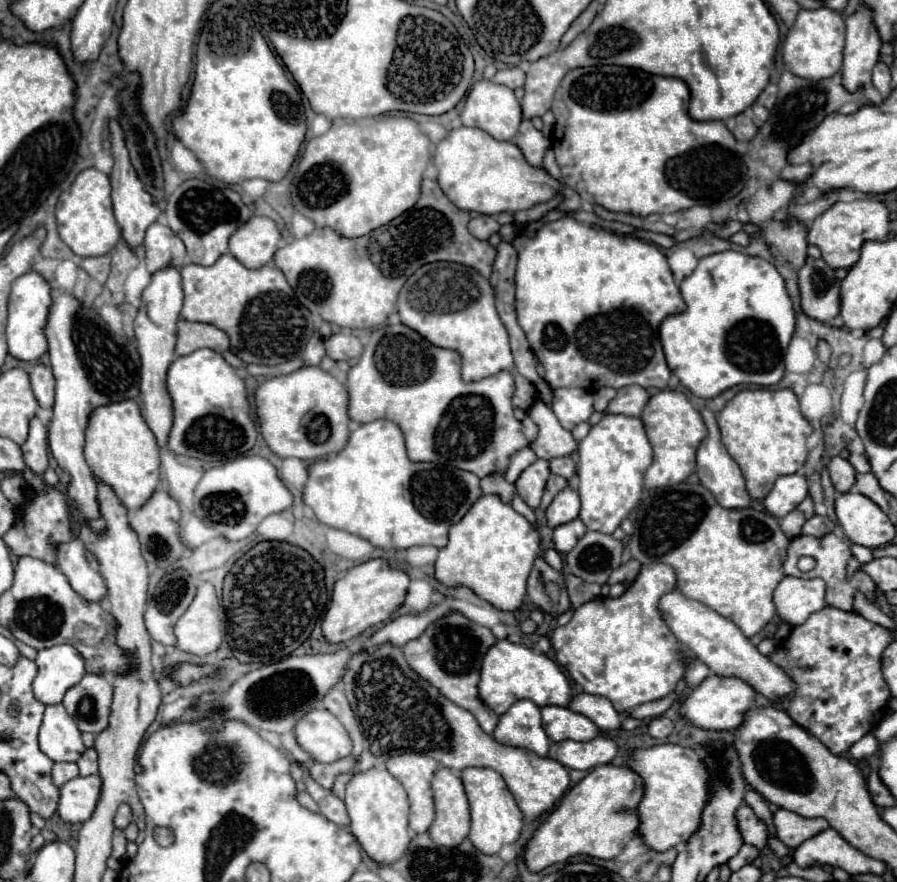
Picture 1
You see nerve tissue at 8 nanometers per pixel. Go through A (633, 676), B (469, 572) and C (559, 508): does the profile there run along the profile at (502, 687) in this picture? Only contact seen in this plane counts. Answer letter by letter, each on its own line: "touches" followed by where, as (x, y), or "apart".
A: touches (563, 669)
B: apart
C: apart

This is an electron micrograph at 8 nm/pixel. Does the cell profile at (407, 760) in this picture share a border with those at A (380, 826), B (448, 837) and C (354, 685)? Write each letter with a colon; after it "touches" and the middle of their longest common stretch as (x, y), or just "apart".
A: touches (406, 795)
B: touches (432, 799)
C: touches (415, 752)

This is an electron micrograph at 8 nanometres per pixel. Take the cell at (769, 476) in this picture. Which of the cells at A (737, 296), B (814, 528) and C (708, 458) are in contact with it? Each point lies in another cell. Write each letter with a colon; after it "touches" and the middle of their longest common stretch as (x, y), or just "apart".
A: touches (760, 386)
B: apart
C: touches (733, 459)

